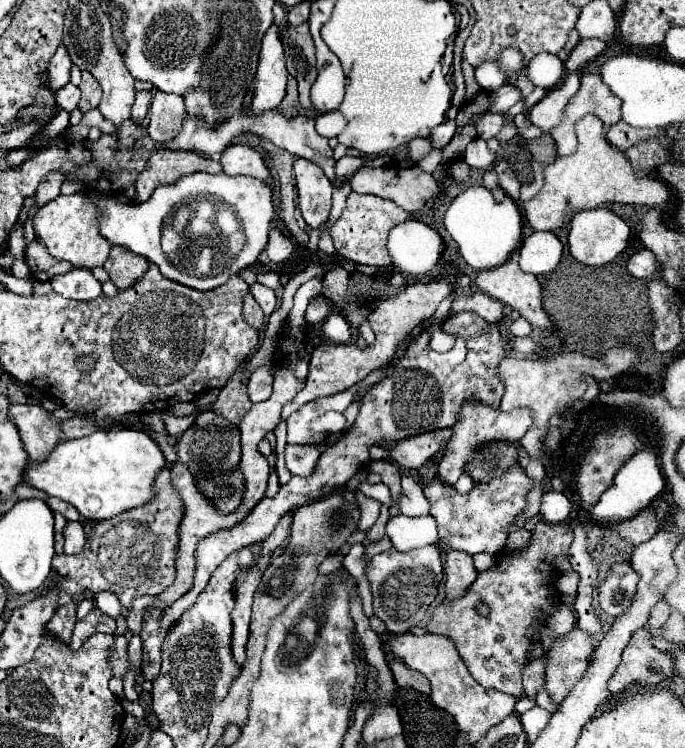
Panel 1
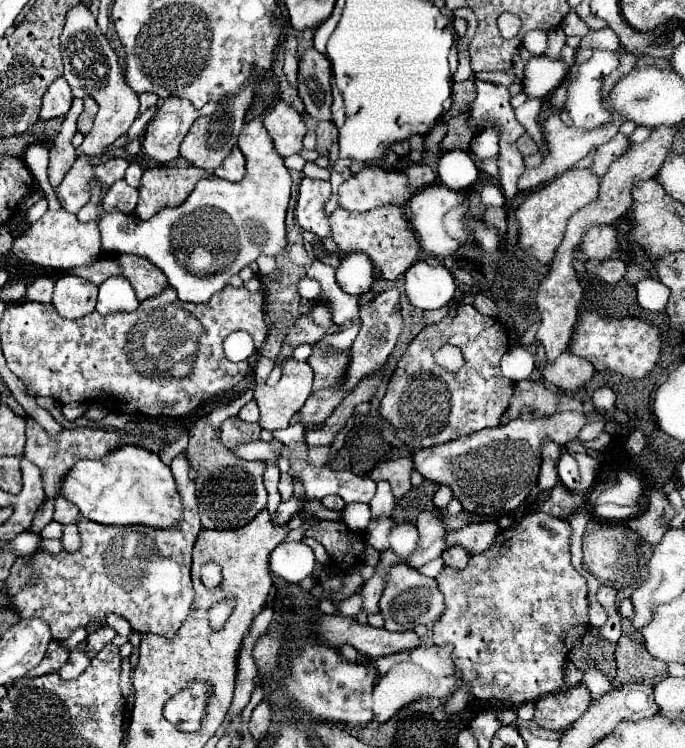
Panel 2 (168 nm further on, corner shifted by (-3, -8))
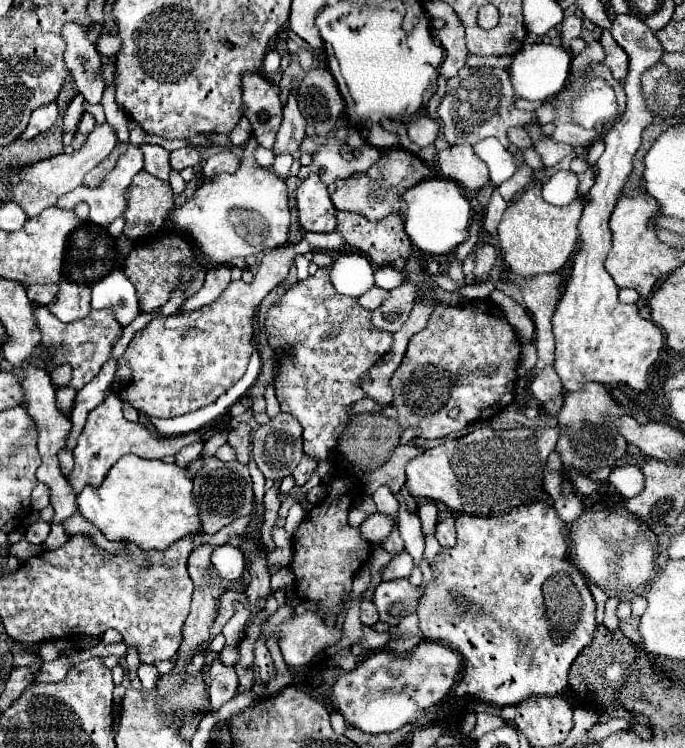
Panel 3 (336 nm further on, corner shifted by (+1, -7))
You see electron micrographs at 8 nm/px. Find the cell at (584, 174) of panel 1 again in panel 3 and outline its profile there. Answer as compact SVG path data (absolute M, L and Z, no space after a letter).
M539 183L527 187L523 195L507 207L499 225L499 245L503 251L503 259L511 267L511 271L523 277L559 271L575 251L577 223L581 211L583 211L581 199L557 207L543 199Z

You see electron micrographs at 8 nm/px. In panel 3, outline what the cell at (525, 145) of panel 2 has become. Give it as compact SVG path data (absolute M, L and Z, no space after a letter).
M513 127L507 135L509 135L509 141L513 143L513 147L517 147L517 149L529 149L533 145L529 133L523 127Z

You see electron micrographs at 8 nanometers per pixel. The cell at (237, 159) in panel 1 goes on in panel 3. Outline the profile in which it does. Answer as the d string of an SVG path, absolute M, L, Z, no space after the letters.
M223 149L219 153L213 153L205 165L203 165L203 175L205 177L213 177L217 173L235 173L239 169L239 157L229 151L229 149Z

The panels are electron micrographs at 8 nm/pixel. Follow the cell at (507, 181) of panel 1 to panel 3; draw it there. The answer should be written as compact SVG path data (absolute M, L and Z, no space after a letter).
M463 67L455 77L451 77L449 91L439 105L439 117L443 121L443 135L449 145L473 145L485 137L495 137L501 141L503 147L509 147L507 131L511 127L527 125L533 119L533 115L515 109L515 93L509 81L509 73L505 69L493 67Z

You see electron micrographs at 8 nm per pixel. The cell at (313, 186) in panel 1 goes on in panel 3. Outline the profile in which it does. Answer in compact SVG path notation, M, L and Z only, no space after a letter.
M311 173L295 191L299 225L305 231L331 233L335 231L335 207L327 187L317 173Z

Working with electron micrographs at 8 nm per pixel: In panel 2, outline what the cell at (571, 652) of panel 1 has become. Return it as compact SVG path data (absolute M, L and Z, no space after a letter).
M577 684L573 688L567 688L565 692L555 692L537 700L533 720L541 728L565 732L589 706L591 696L587 686Z

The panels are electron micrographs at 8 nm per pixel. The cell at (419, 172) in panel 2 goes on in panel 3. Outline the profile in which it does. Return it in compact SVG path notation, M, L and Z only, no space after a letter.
M389 149L381 157L381 161L375 163L367 173L359 173L349 179L337 181L331 199L333 205L341 211L355 211L363 213L369 219L379 219L391 211L399 211L401 195L427 177L431 177L431 167L423 163L415 153L409 153L405 149Z

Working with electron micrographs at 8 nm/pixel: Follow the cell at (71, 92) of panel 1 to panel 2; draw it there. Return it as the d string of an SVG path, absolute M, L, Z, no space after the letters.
M73 100L73 106L69 110L69 114L65 116L63 128L57 136L57 140L53 142L51 150L49 150L49 180L51 186L59 184L59 180L63 180L63 176L69 172L69 168L75 162L75 148L71 146L71 140L77 132L77 118L83 112L83 100Z

